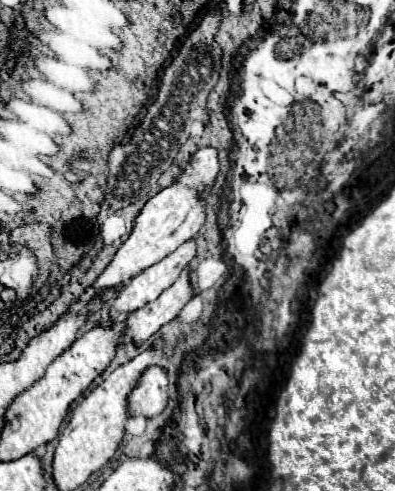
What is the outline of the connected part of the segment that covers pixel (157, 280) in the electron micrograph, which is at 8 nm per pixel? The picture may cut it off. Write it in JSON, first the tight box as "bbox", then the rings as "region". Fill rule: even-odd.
{"bbox":[112,239,196,321],"region":[[[192,239],[184,241],[176,251],[166,255],[162,261],[150,265],[148,269],[132,277],[114,301],[112,319],[116,321],[122,313],[132,313],[142,305],[156,301],[158,293],[168,289],[178,279],[178,273],[184,267],[188,267],[188,263],[194,259],[194,253],[196,253],[196,243]]]}

